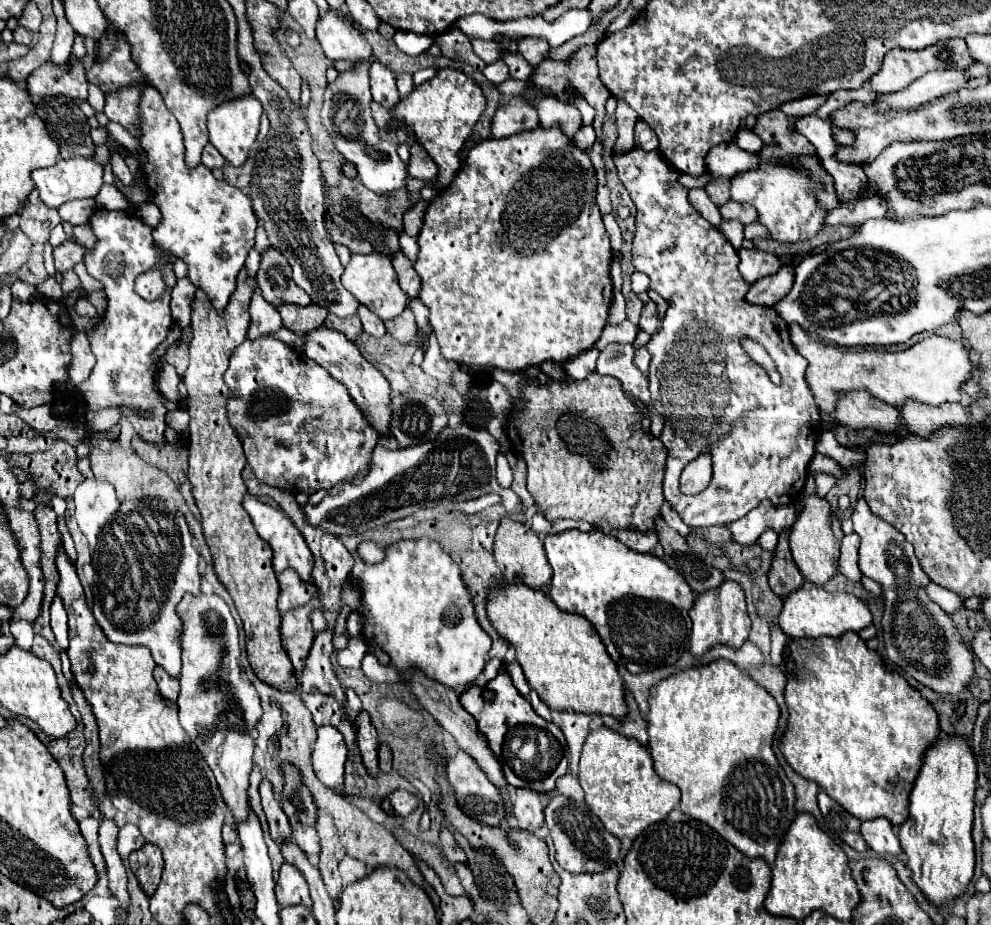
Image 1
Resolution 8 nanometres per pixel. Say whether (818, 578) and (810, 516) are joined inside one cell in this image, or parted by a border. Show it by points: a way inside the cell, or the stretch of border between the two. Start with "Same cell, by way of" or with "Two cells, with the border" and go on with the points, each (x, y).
Same cell, by way of (814, 546)

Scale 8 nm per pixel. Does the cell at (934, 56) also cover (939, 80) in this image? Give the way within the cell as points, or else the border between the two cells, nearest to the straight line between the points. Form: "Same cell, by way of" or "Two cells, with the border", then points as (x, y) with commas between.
Two cells, with the border (878, 96), (901, 91), (901, 89), (911, 85), (913, 81), (931, 71), (967, 70)

